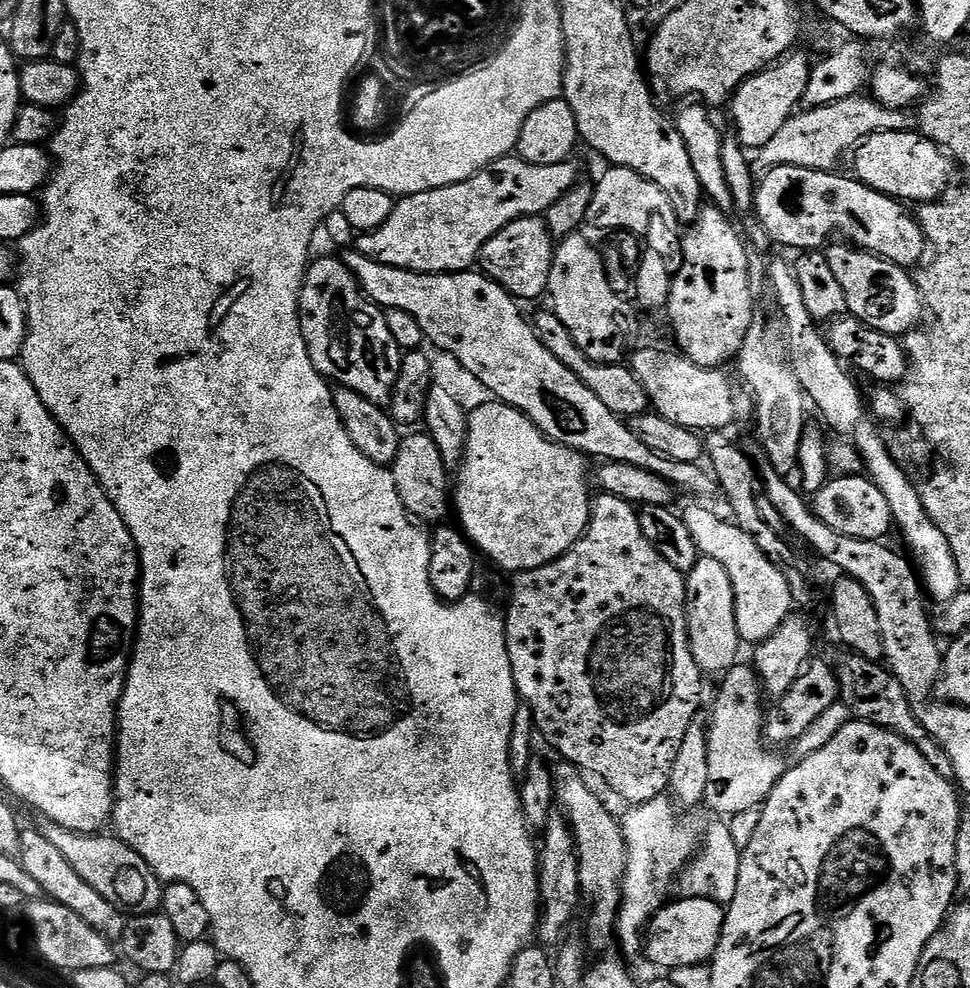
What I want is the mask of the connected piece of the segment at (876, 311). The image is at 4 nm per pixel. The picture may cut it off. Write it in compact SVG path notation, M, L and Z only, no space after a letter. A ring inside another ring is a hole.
M847 242L829 243L826 255L830 270L834 270L846 294L846 306L852 318L882 334L897 338L907 336L923 321L920 320L923 316L925 319L924 301L920 298L915 279L905 269L869 252L861 252Z

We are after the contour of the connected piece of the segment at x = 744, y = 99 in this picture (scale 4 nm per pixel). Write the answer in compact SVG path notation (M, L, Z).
M796 50L783 56L769 68L763 68L758 75L741 82L730 101L730 109L732 108L732 128L745 150L765 148L770 138L774 138L774 134L778 134L778 130L786 126L789 118L801 107L812 66L813 61L807 60L800 50Z

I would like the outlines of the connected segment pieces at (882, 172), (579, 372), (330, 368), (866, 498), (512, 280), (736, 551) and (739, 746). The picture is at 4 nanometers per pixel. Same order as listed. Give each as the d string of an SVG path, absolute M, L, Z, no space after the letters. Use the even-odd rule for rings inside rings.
M889 130L876 132L855 149L855 179L867 188L892 196L901 202L913 200L916 206L939 201L952 184L954 161L939 144L919 131Z
M550 310L537 314L534 327L538 342L542 342L542 346L546 346L546 350L550 350L550 354L554 354L554 358L558 358L562 366L569 368L600 399L606 406L606 410L610 410L621 418L641 416L643 412L649 411L647 392L643 389L642 382L632 372L631 367L624 364L596 364L590 358L586 358L586 354L578 350L574 338L570 338L570 330L562 326L562 318L558 318Z
M324 256L321 260L313 259L309 263L300 291L300 329L314 366L320 371L320 375L333 385L354 390L354 394L362 394L362 398L381 406L387 405L392 398L402 359L402 350L386 327L384 313L385 309L365 296L343 259L336 257L335 260L332 256Z
M840 474L835 478L829 479L827 484L811 497L812 511L822 522L826 522L826 526L830 526L830 530L838 534L850 538L883 541L884 535L890 530L893 531L894 521L890 502L886 502L882 490L878 490L876 483L864 474Z
M527 216L510 222L486 246L482 246L478 257L478 268L489 280L506 289L517 301L536 300L548 291L550 266L554 262L556 249L546 222L539 216Z
M704 508L683 509L682 515L696 543L697 553L726 566L728 579L732 581L730 594L736 600L736 625L741 641L759 642L770 638L780 629L784 619L794 612L792 591L782 576L782 570L778 570L778 566L774 566L774 562L770 562L770 558L758 550L754 538L737 528L735 523L727 519L719 520Z
M737 662L723 673L716 701L708 721L708 753L710 778L706 778L704 804L720 818L731 818L757 810L774 790L786 771L779 751L766 746L764 718L766 709L760 705L762 689L755 667Z

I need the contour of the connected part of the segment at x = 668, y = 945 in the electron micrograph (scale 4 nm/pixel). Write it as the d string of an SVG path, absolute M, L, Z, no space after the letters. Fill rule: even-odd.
M690 897L665 903L648 921L646 948L648 960L660 968L675 970L678 967L707 965L716 952L724 929L725 909L706 898Z

